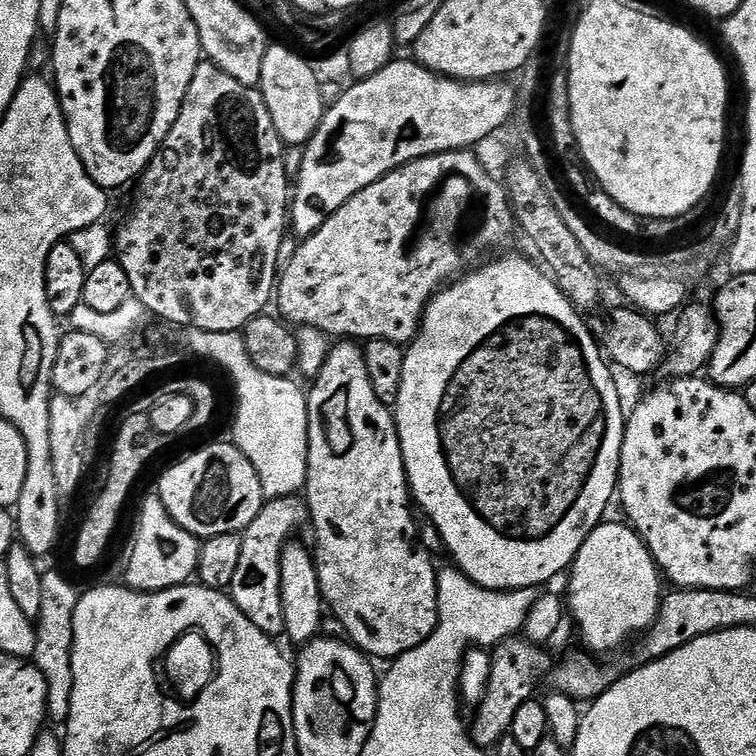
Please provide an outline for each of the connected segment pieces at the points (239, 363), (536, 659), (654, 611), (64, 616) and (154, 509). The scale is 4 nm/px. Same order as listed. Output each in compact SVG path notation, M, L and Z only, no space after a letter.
M197 328L191 329L187 333L188 344L201 356L204 360L209 360L212 364L217 364L222 371L228 372L228 376L232 379L232 384L236 387L236 421L232 424L232 436L235 446L238 450L242 450L242 454L246 454L246 458L250 458L250 466L254 466L254 470L258 474L258 482L262 482L262 490L268 500L278 500L287 496L294 496L305 491L308 482L308 398L305 389L299 388L295 384L295 379L287 376L275 376L274 374L262 374L262 370L258 370L258 366L254 366L254 362L250 362L250 354L246 354L246 342L240 332L203 332Z
M509 638L491 653L491 658L488 692L475 713L474 739L489 740L495 746L503 736L509 735L518 706L537 695L536 683L547 674L550 656L543 647L528 643L524 638Z
M602 522L593 530L586 538L586 542L582 542L582 546L578 550L578 554L572 560L572 567L567 573L568 588L572 593L566 596L566 608L570 613L571 620L575 624L575 631L578 636L584 639L584 644L589 653L601 654L600 652L612 652L615 648L620 648L627 642L631 636L639 637L641 634L648 631L652 627L656 616L660 613L660 601L662 599L662 591L660 592L660 580L662 584L662 573L656 566L656 560L650 554L650 550L644 545L644 539L637 534L636 529L629 526L627 523L608 524L609 522Z
M45 571L42 578L41 609L36 621L35 654L32 662L46 679L47 719L62 726L68 721L70 700L73 697L73 618L80 596L72 585L54 572Z
M159 495L146 497L140 508L140 517L136 520L136 541L132 544L128 569L124 572L128 579L125 580L127 587L133 592L161 592L189 583L196 576L196 568L200 565L200 546L201 541L197 536L170 518Z

